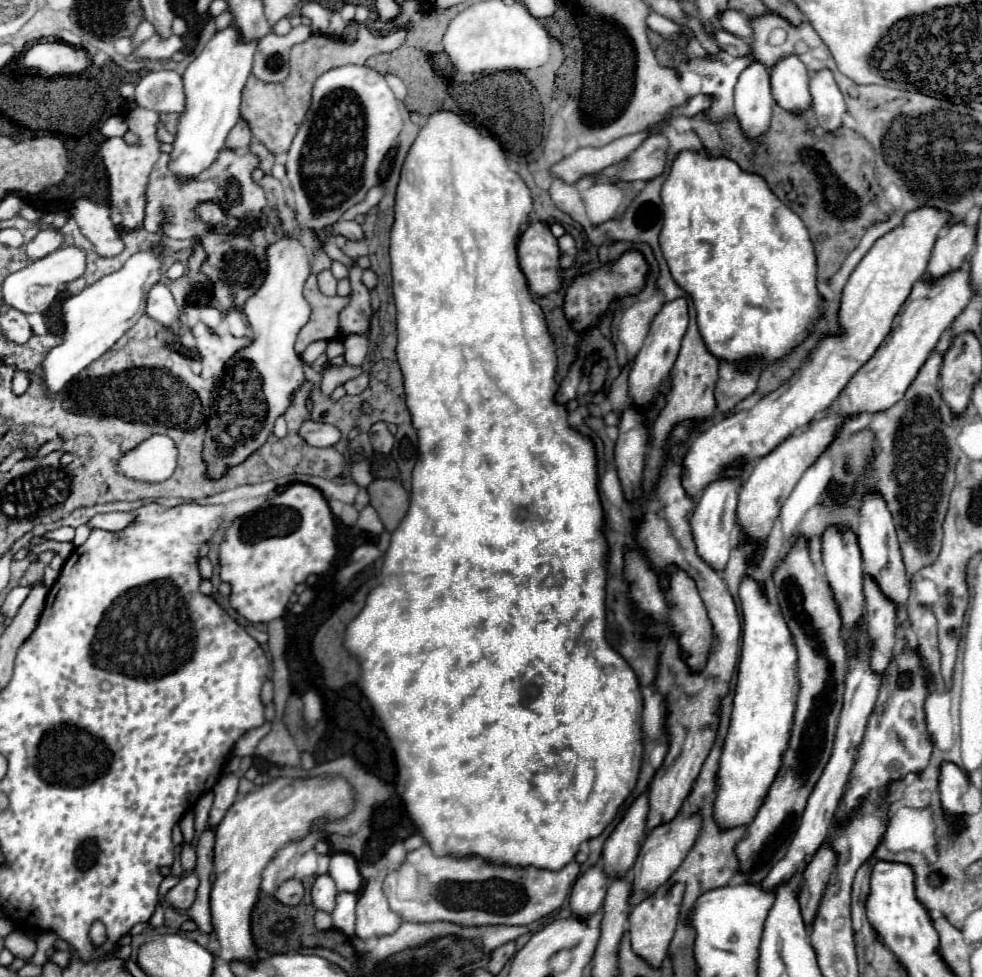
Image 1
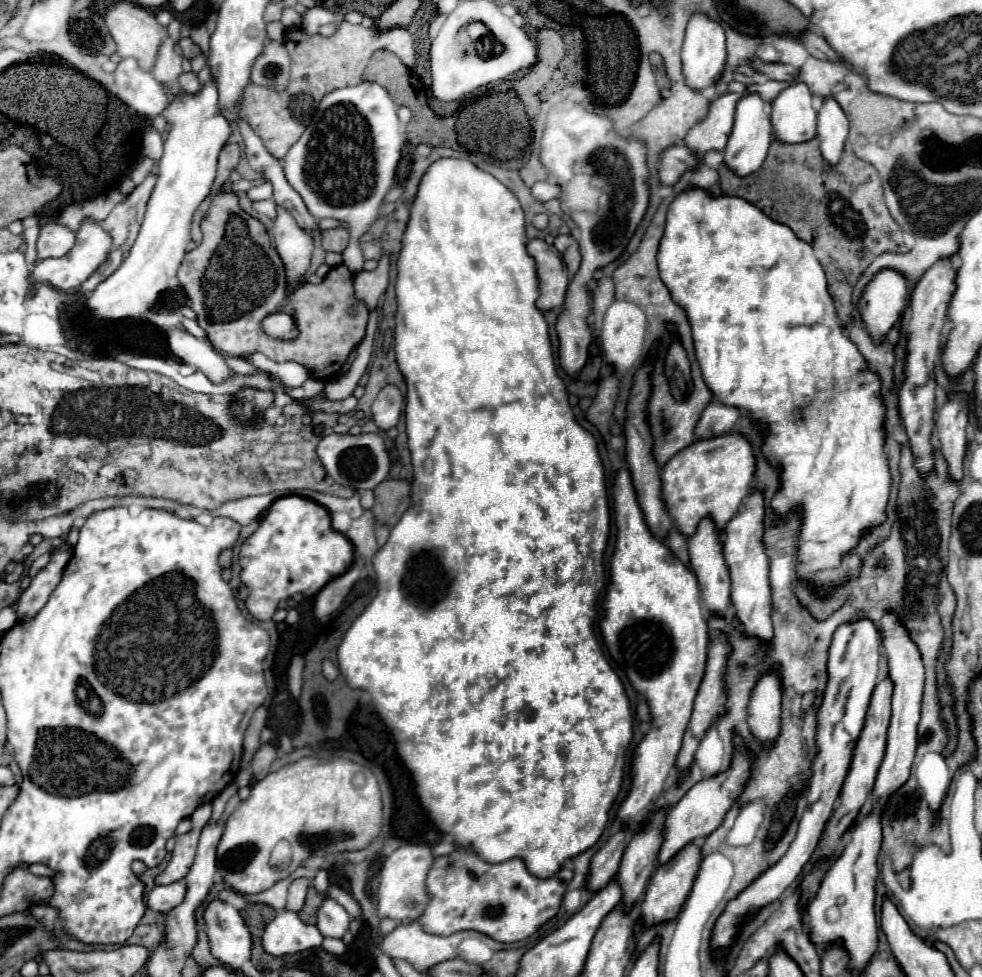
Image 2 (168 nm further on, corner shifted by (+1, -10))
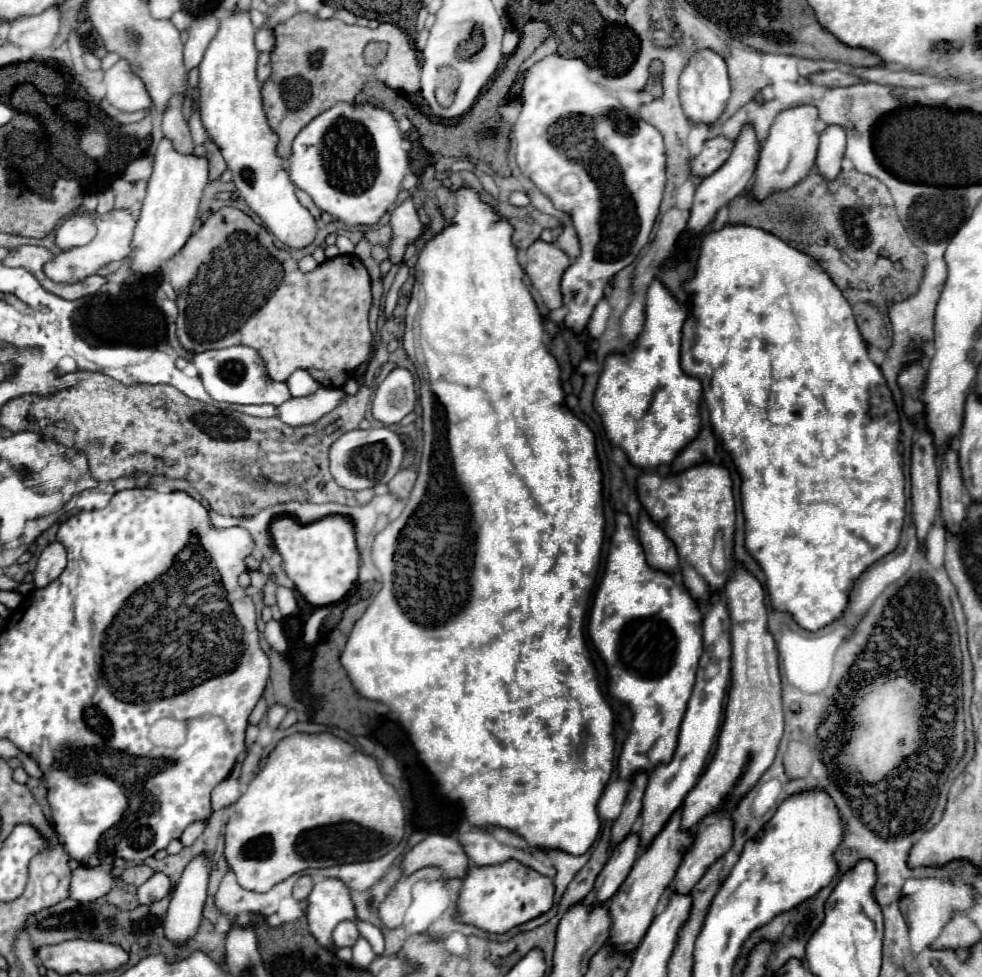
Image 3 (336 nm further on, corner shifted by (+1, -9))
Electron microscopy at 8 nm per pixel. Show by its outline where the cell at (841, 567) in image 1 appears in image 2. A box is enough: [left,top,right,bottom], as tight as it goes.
[712,616,882,948]

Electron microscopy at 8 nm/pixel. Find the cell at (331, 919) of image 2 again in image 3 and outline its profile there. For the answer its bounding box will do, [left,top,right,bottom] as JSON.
[332,921,358,947]

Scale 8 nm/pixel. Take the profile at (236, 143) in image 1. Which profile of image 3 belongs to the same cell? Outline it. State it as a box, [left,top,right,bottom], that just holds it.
[206,141,226,179]

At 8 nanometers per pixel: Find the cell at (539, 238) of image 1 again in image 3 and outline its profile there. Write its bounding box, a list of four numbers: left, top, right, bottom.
[526,239,570,309]

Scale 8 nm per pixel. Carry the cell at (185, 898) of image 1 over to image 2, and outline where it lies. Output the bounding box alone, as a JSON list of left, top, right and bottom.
[146,880,186,914]

